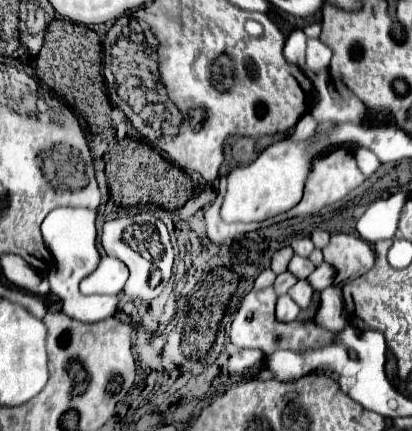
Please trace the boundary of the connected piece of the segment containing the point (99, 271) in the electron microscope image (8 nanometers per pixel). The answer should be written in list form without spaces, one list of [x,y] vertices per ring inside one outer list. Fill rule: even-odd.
[[[102,254],[98,268],[80,282],[82,294],[120,294],[128,280],[128,268],[106,254]]]

